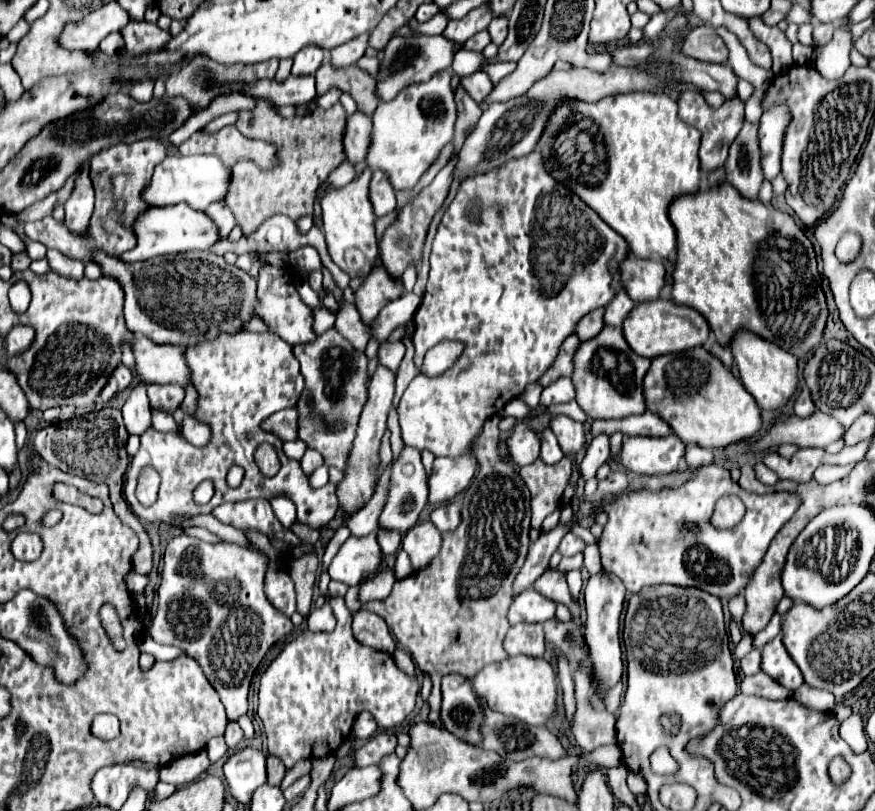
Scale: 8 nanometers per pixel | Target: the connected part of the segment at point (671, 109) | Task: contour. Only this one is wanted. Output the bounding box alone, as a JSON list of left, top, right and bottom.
[535,91,701,259]

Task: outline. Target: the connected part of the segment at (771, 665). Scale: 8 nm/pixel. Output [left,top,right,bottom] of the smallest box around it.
[761,635,803,691]

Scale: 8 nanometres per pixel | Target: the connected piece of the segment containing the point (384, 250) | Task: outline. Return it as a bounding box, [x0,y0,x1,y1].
[379,157,457,277]

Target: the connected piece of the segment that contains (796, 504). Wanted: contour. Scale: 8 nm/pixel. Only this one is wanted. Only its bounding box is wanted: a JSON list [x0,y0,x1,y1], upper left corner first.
[597,465,801,601]

